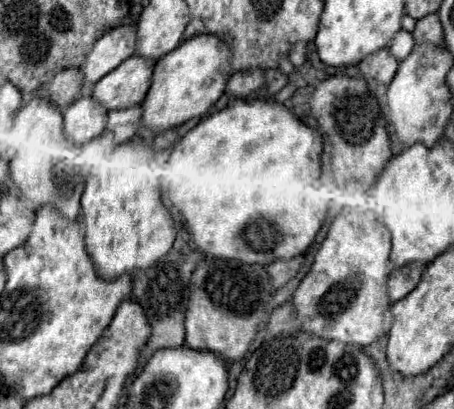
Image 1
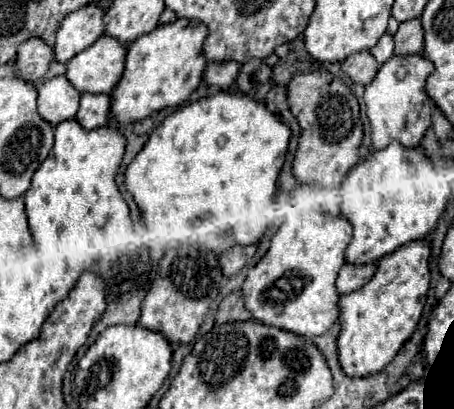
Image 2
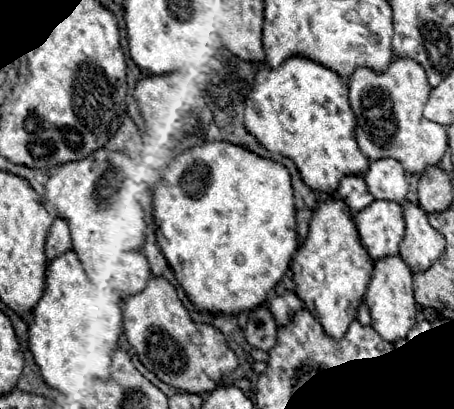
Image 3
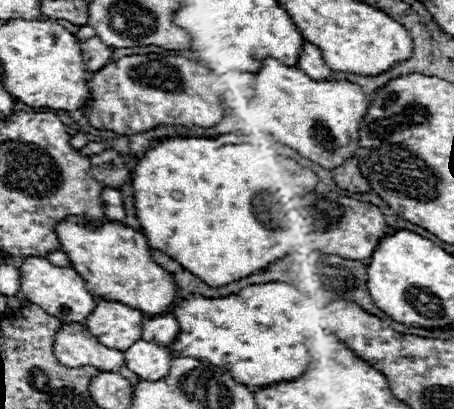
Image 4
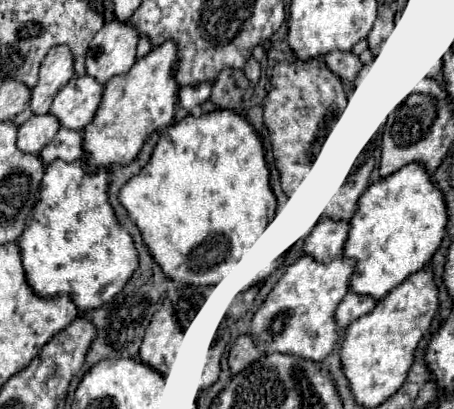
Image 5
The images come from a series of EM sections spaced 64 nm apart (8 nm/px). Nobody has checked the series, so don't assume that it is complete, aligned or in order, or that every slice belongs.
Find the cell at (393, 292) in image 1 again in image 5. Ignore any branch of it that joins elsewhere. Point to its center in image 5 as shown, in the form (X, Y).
(353, 306)

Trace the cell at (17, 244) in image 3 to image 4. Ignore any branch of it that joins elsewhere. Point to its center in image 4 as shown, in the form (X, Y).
(354, 37)

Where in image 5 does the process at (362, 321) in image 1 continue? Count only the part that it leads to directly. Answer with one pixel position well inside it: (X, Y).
(299, 318)

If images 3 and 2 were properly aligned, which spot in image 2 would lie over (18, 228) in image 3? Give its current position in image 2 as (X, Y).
(365, 319)

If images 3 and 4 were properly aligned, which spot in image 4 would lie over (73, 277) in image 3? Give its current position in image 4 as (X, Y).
(269, 43)

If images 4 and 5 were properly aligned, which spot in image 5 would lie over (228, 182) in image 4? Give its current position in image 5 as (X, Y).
(233, 206)

